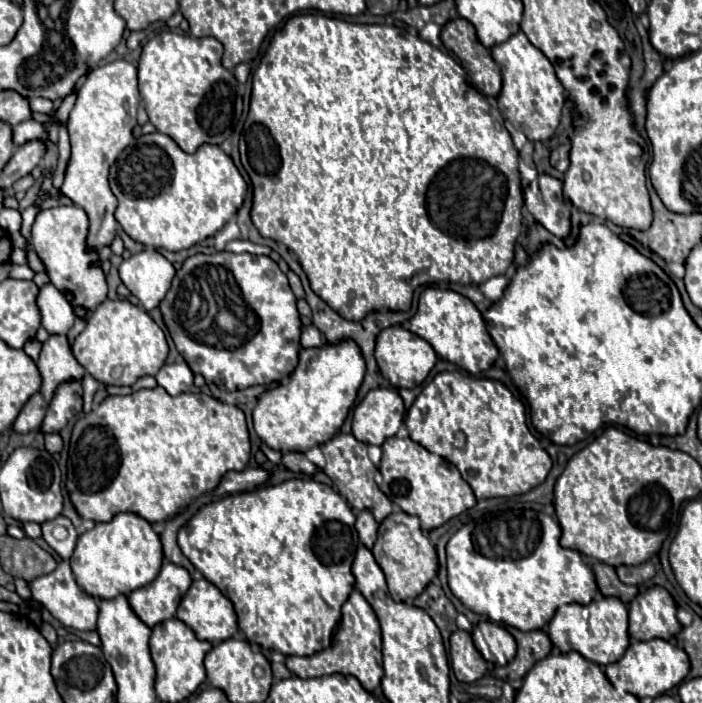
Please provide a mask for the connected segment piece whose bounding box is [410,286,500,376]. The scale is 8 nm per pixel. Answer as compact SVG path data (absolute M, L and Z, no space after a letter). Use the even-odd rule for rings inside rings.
M432 286L425 288L418 302L418 312L410 320L410 330L424 338L440 358L450 360L452 364L460 366L462 370L468 370L474 376L488 370L500 354L486 330L486 322L478 308L468 298L450 289Z

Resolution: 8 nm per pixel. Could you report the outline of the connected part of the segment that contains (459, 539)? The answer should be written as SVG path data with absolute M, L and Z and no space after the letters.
M518 510L518 512L502 512L488 520L470 522L462 526L448 542L448 586L452 594L472 612L490 616L494 622L502 622L504 626L518 628L522 632L542 630L548 626L556 608L562 602L590 604L594 594L598 592L596 578L592 570L582 562L582 556L574 550L566 550L560 546L560 526L558 522L534 510Z

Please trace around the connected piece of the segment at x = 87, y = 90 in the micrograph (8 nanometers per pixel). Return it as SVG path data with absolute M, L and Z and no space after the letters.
M126 60L108 62L92 70L76 98L76 106L68 116L68 134L70 134L70 160L64 172L64 184L60 188L76 206L80 206L88 218L88 250L100 250L110 246L116 236L116 198L108 186L108 170L116 162L118 154L132 142L132 130L136 126L140 94L136 80L136 66Z

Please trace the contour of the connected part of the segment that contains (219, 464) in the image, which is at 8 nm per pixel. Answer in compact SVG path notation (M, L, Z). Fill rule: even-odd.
M156 386L152 390L138 390L132 392L128 396L108 396L96 410L92 410L90 414L82 416L72 430L72 438L70 438L70 452L68 452L68 478L66 478L66 490L70 494L70 500L76 508L76 512L80 514L80 518L84 520L92 520L92 522L108 522L114 514L120 512L132 512L144 520L148 520L150 524L154 522L164 522L168 520L168 516L172 516L174 512L178 512L182 506L186 506L190 500L198 498L204 492L212 492L216 490L220 478L230 472L230 470L244 470L248 466L250 460L250 440L248 440L248 428L246 428L246 416L240 408L224 404L212 396L206 394L194 394L194 392L184 392L178 396L170 396L162 386Z

